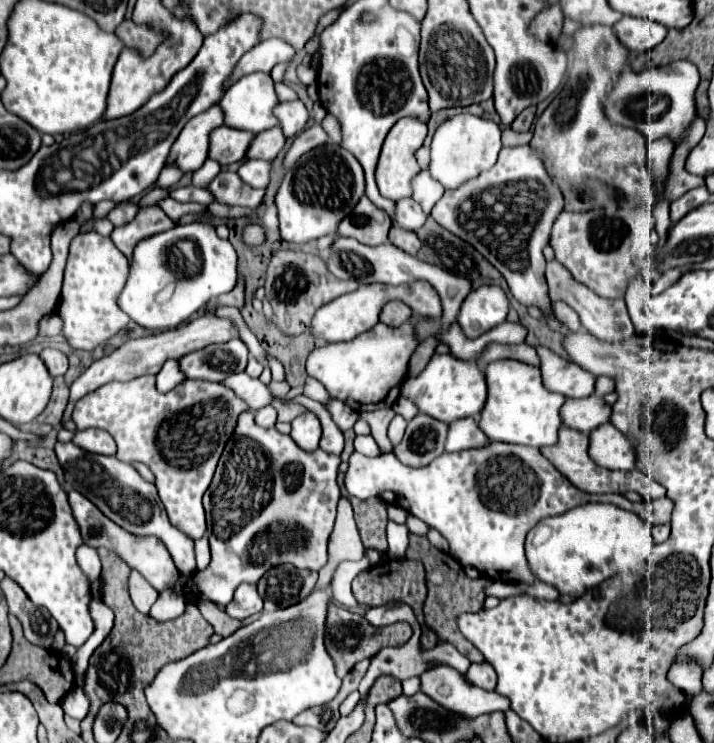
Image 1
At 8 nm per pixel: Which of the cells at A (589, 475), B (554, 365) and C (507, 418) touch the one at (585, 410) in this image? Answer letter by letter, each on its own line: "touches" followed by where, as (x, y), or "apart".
A: touches (575, 429)
B: touches (579, 397)
C: touches (560, 413)

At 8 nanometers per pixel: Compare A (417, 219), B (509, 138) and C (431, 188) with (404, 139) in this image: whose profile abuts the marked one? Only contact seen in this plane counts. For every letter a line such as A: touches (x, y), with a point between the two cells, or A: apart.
A: touches (402, 198)
B: apart
C: touches (411, 182)

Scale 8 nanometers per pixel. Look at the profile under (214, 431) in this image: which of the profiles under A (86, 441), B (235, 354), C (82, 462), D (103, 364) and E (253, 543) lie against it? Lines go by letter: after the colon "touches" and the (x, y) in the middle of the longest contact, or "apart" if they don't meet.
A: touches (104, 430)
B: touches (202, 379)
C: touches (164, 507)
D: touches (103, 384)
E: touches (215, 470)

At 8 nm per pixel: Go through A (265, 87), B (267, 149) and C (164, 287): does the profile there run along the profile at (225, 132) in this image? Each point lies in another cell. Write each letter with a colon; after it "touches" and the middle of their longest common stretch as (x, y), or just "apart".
A: touches (238, 128)
B: touches (248, 146)
C: apart

